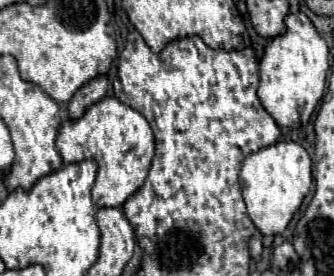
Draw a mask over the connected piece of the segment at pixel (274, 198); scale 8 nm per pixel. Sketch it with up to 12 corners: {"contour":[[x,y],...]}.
{"contour":[[293,140],[249,154],[239,184],[263,236],[287,228],[309,192]]}

